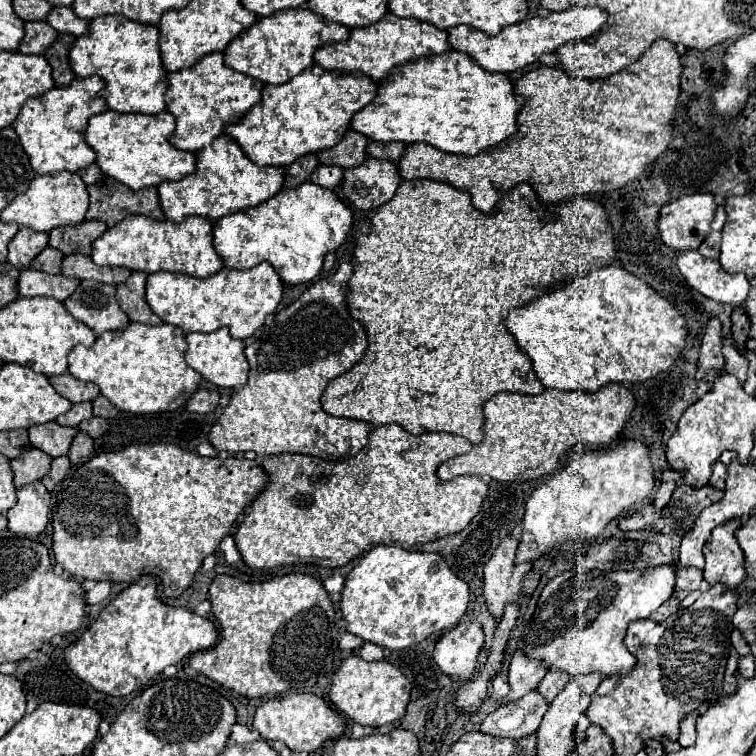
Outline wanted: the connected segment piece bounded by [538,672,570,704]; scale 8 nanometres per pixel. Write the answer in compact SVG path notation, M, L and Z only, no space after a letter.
M548 672L548 674L544 676L544 680L540 682L540 686L538 686L538 692L540 692L542 698L550 704L550 702L564 690L564 686L568 684L568 680L570 680L570 678L566 678L566 674Z

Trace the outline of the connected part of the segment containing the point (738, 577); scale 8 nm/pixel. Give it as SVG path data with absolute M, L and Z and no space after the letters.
M740 518L724 522L716 530L712 530L708 542L704 544L704 578L710 584L722 582L724 586L738 588L740 582L746 578L746 570L742 570L742 550L734 538L734 530L738 526Z

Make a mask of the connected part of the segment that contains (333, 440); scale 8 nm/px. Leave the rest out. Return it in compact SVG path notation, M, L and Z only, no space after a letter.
M346 260L334 274L310 284L296 302L272 314L254 334L254 342L244 348L250 364L248 382L232 394L208 434L218 452L252 450L258 456L290 452L348 458L366 446L372 428L368 422L334 418L320 406L326 384L354 366L368 346L362 324L346 308L350 274L352 264Z

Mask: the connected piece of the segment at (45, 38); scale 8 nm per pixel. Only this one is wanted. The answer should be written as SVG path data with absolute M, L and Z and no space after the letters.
M26 22L24 24L24 38L18 46L18 52L22 54L42 54L50 42L54 42L58 32L52 30L52 26L46 26L46 22Z

